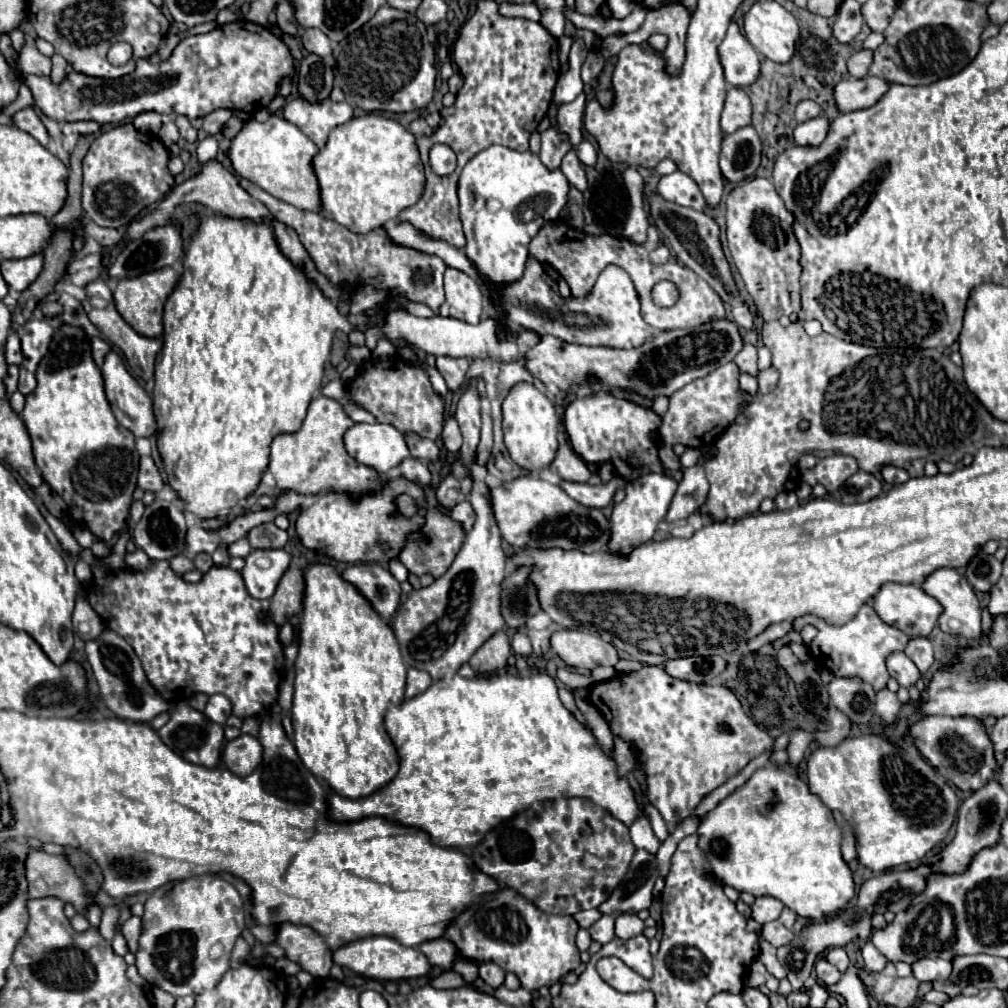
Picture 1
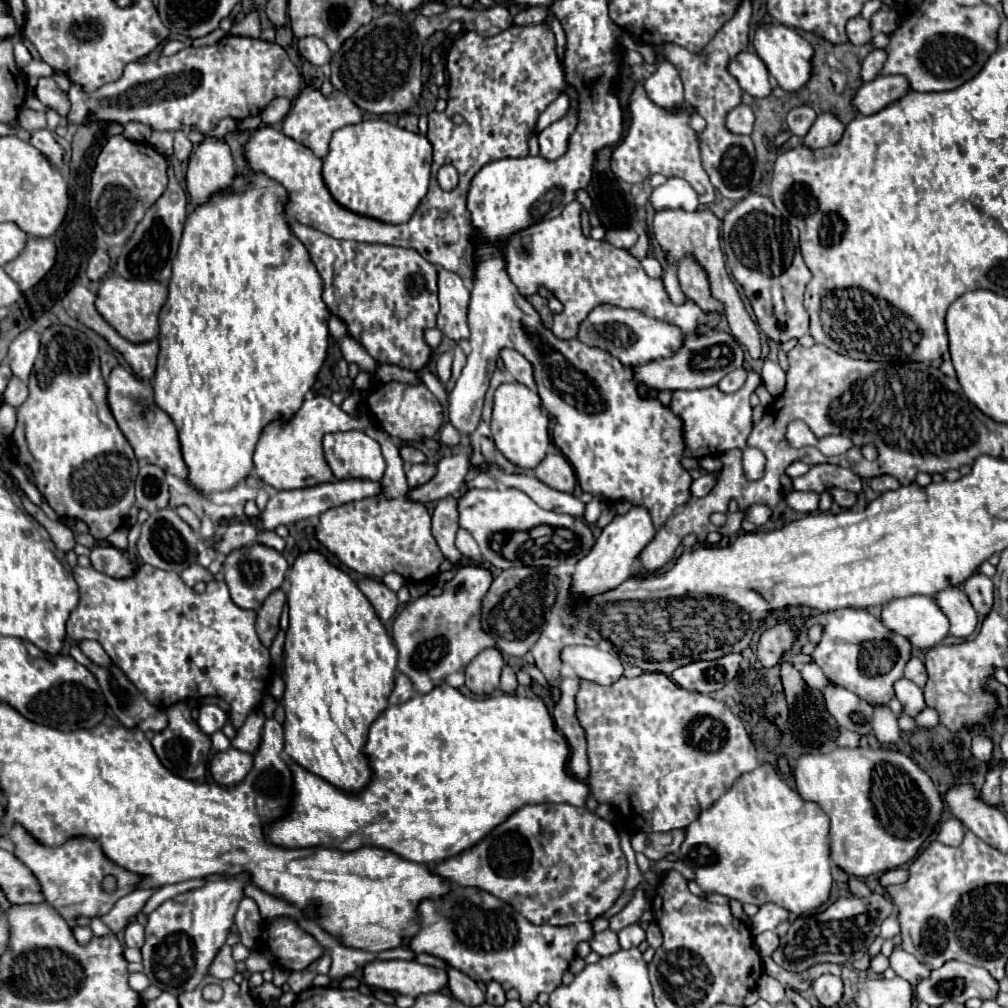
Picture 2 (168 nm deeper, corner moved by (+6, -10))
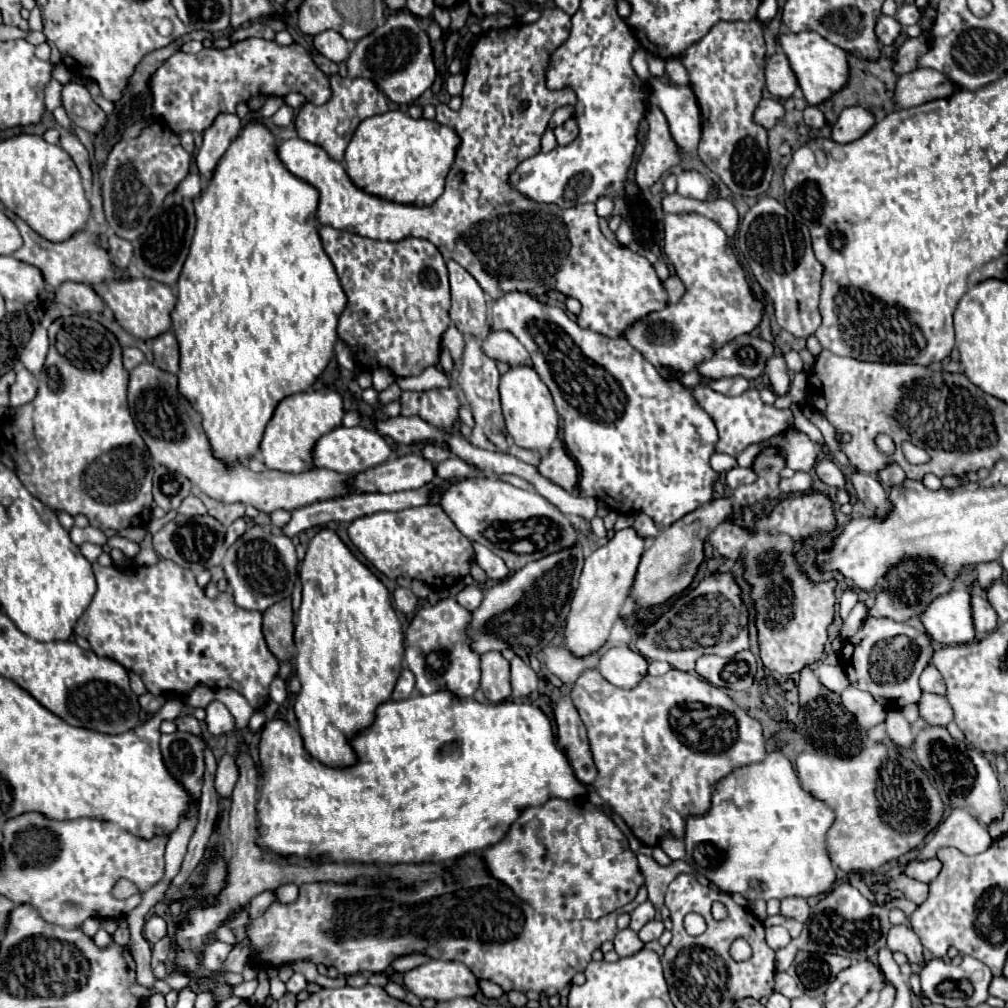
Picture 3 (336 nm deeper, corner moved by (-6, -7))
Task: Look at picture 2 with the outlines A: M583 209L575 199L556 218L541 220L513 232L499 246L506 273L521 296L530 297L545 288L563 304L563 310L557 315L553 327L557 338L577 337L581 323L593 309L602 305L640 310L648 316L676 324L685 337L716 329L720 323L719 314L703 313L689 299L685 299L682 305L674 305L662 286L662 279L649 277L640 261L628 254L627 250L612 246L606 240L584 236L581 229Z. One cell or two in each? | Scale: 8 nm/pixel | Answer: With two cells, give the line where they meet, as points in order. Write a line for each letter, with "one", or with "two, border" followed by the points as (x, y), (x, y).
A: one

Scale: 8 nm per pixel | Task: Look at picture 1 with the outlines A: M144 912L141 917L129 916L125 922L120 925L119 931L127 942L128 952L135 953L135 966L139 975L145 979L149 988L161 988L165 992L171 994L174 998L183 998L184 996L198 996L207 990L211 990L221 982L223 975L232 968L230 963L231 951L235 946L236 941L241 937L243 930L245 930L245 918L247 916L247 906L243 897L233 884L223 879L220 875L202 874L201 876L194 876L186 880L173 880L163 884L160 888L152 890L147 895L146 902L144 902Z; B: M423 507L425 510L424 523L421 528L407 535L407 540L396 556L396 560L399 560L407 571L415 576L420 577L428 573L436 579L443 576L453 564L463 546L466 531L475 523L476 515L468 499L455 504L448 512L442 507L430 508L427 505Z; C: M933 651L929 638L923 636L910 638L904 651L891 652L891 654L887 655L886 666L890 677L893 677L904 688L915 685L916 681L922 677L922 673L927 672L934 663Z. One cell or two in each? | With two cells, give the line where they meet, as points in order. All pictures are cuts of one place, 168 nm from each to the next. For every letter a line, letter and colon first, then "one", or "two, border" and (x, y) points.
A: two, border (140, 917), (141, 931), (137, 941), (136, 953)
B: two, border (446, 512), (456, 519), (465, 531)
C: two, border (904, 650), (904, 653), (922, 672)

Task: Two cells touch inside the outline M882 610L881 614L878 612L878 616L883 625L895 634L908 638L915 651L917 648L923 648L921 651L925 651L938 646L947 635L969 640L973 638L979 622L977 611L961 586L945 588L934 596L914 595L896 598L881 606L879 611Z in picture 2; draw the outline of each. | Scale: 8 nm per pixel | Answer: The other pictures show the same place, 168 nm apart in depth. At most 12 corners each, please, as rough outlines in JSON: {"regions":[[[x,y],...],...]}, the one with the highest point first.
{"regions":[[[962,587],[934,598],[949,618],[950,636],[973,638],[979,620]],[[934,596],[896,598],[878,616],[925,651],[949,635]]]}

